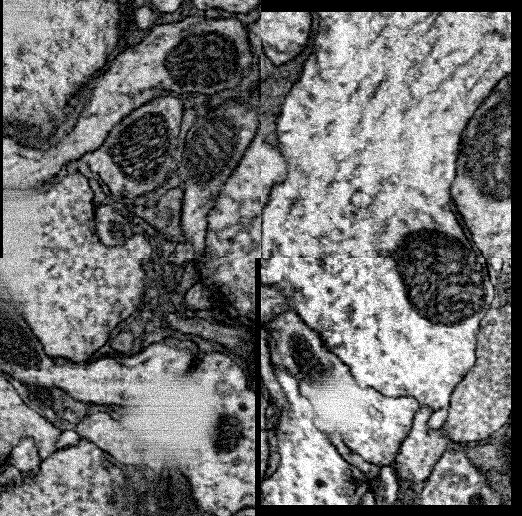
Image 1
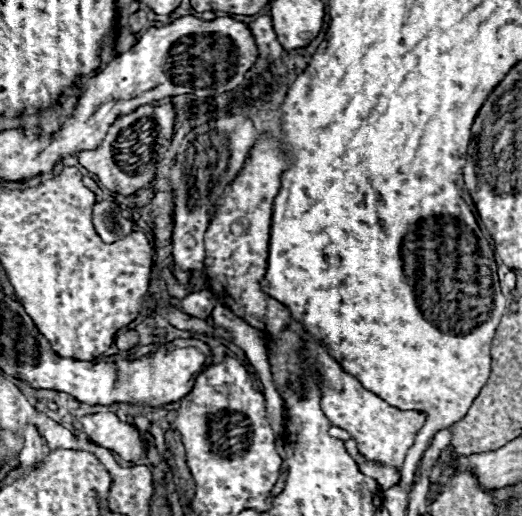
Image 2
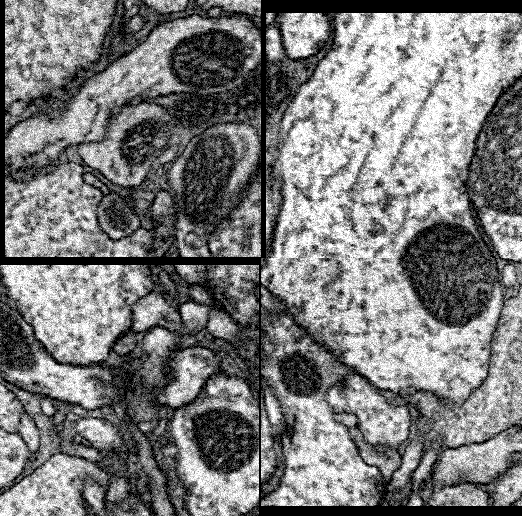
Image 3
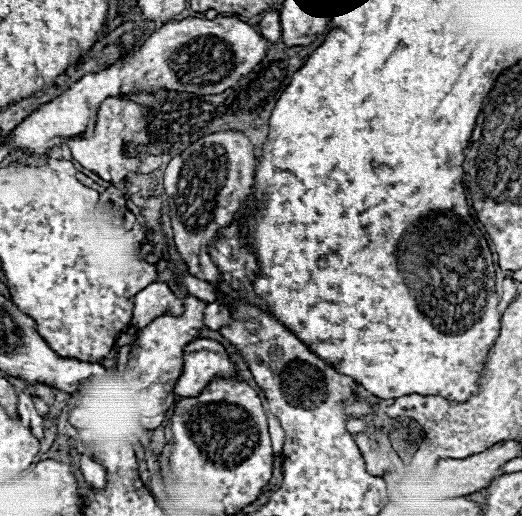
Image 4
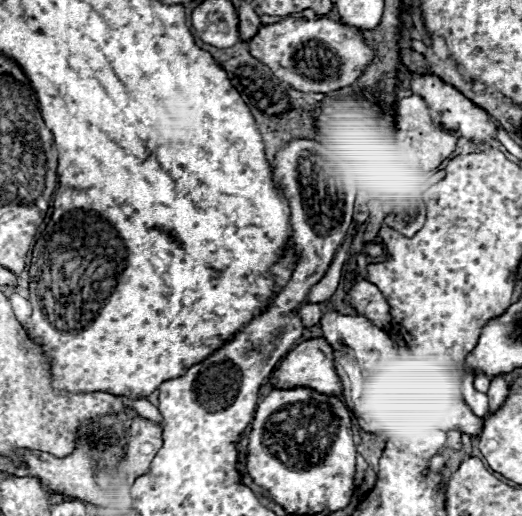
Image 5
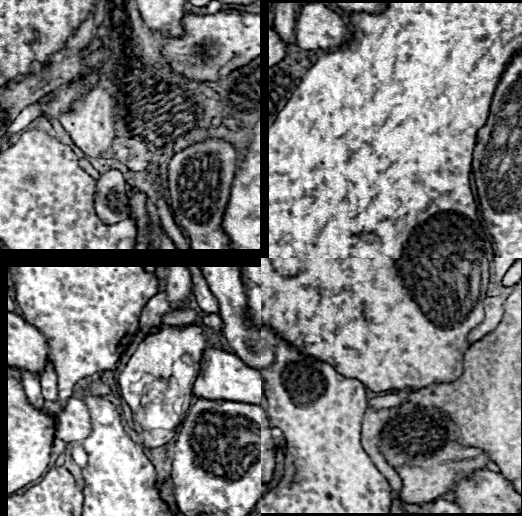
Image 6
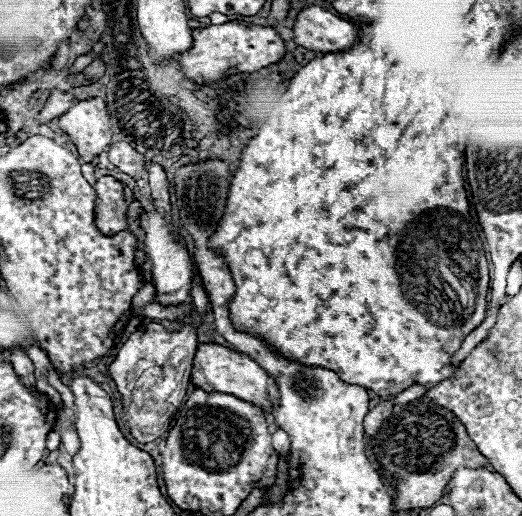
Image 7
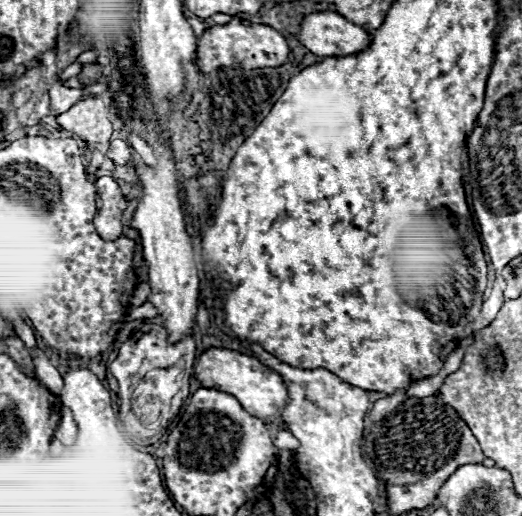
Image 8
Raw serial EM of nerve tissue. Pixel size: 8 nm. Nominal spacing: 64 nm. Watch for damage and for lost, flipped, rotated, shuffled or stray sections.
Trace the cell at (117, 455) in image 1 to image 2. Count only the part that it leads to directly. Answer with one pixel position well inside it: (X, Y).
(106, 429)

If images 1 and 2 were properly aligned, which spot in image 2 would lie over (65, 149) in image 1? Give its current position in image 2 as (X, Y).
(62, 150)

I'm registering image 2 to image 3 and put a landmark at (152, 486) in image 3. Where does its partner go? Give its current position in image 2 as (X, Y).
(154, 479)

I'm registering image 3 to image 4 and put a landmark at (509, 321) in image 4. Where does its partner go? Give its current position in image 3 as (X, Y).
(509, 311)

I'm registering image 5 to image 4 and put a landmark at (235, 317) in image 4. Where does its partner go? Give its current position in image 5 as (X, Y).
(286, 317)

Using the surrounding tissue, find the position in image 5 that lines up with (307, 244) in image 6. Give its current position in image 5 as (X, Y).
(222, 241)

